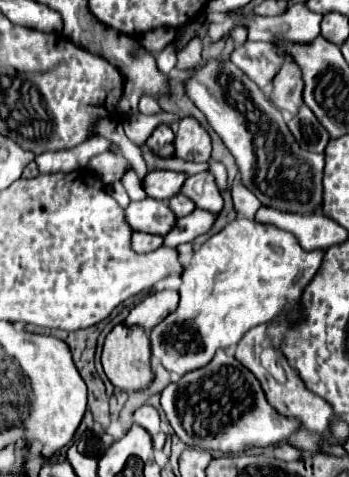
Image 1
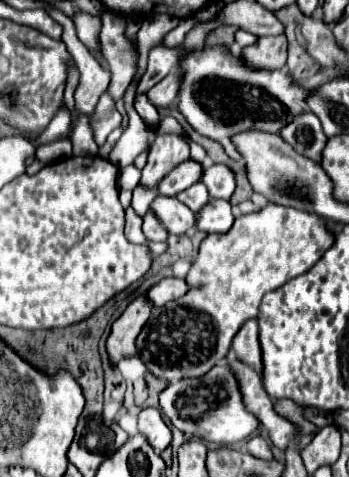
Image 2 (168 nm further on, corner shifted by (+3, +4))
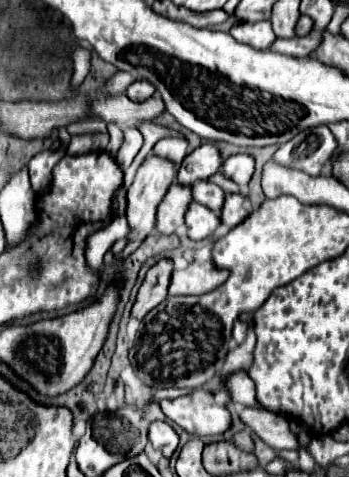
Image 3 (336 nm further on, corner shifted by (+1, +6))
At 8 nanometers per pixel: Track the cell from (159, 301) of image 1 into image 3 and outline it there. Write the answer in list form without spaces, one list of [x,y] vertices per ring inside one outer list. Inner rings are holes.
[[[192,261],[186,269],[174,269],[170,295],[204,295],[228,279],[228,269],[218,269],[212,261]]]

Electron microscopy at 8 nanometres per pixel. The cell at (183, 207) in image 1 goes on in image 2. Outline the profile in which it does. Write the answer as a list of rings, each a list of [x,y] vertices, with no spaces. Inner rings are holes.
[[[194,183],[192,187],[178,193],[176,199],[180,203],[184,203],[190,211],[196,213],[196,211],[200,211],[200,207],[204,207],[204,201],[208,201],[208,191],[206,191],[206,187],[202,183]]]

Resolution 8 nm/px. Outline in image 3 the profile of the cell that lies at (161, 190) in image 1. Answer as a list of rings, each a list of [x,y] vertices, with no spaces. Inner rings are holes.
[[[204,143],[184,157],[182,167],[178,171],[178,183],[194,185],[196,181],[208,179],[220,171],[222,163],[224,163],[224,159],[222,159],[218,147],[212,143]]]

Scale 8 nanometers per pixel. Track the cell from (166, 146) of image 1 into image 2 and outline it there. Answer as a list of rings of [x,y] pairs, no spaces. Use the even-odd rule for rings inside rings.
[[[146,95],[136,97],[136,101],[134,101],[134,109],[136,109],[138,115],[144,119],[144,123],[150,127],[150,131],[156,133],[156,131],[158,131],[158,125],[160,125],[160,115],[158,115],[156,107],[148,101]]]

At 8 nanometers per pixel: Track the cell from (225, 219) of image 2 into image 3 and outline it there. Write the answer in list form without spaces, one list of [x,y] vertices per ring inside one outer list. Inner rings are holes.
[[[228,193],[226,195],[226,205],[222,209],[222,223],[228,225],[228,227],[236,227],[238,223],[242,223],[248,215],[248,211],[244,209],[244,203],[246,203],[248,195],[244,193]]]

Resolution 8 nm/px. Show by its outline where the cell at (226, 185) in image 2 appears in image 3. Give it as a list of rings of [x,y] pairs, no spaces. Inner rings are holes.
[[[238,153],[238,155],[232,155],[230,159],[224,161],[222,171],[224,171],[232,181],[236,181],[242,189],[246,189],[250,177],[252,177],[252,173],[254,173],[254,165],[256,165],[256,161],[254,161],[252,155],[248,155],[248,153]]]

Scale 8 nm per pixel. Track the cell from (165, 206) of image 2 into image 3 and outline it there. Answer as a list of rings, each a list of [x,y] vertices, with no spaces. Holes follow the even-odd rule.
[[[196,201],[190,203],[190,209],[186,213],[186,227],[188,227],[188,235],[192,241],[202,241],[208,239],[220,225],[220,217],[210,211],[204,205],[198,205]]]

